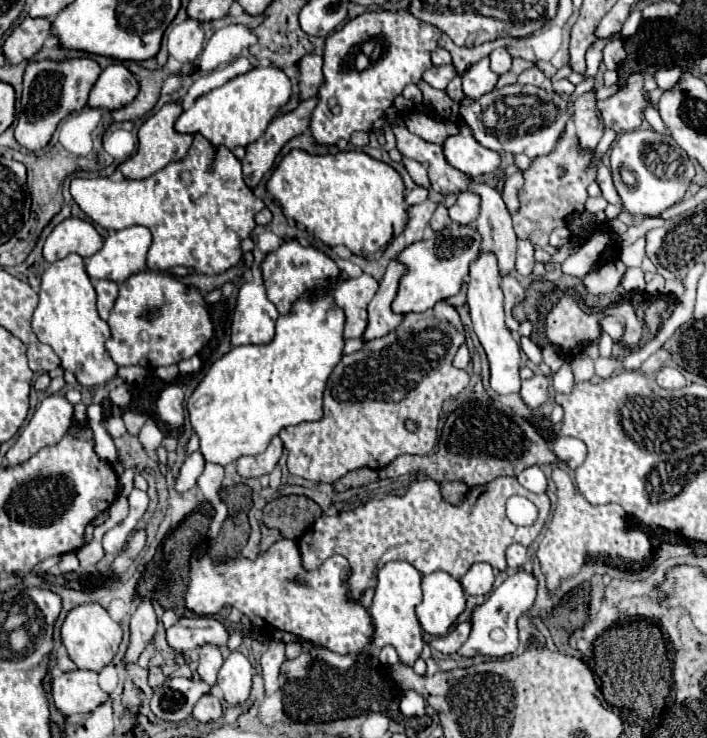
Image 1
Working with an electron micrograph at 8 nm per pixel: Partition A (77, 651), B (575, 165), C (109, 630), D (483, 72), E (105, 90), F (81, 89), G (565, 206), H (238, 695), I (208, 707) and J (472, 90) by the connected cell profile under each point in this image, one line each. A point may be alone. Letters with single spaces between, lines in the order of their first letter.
A C
B G
D J
E
F
H
I

